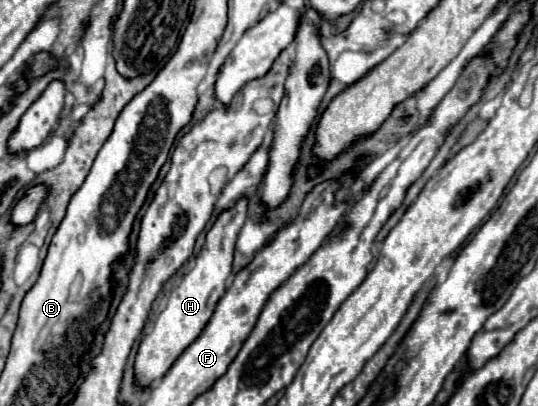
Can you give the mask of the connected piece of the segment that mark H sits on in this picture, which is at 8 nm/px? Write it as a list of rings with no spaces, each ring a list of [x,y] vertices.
[[[242,198],[232,210],[226,210],[218,216],[216,224],[206,234],[206,244],[202,248],[202,254],[196,258],[196,266],[188,270],[180,286],[170,292],[166,308],[158,314],[152,332],[142,338],[134,360],[134,382],[140,388],[148,388],[154,380],[164,378],[164,374],[172,368],[178,356],[200,336],[200,332],[206,328],[208,320],[212,318],[214,308],[220,302],[220,296],[224,296],[228,288],[228,280],[232,274],[234,242],[236,242],[236,234],[240,232],[246,220],[246,206],[248,200]]]

